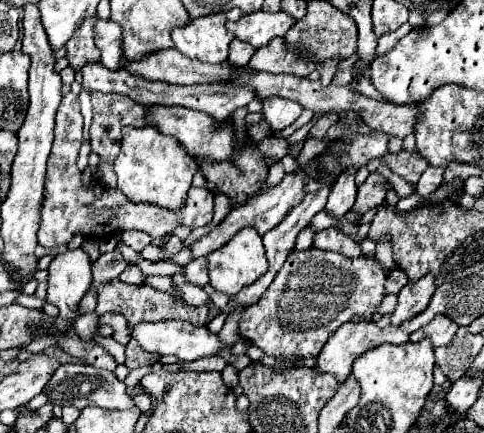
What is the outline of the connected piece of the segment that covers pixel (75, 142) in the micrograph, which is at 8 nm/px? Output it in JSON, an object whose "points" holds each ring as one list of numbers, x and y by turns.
{"points":[[67,92,59,104,57,118,55,118,55,140,47,161,45,178,45,202,41,212,41,226,37,232,39,244,45,248,55,248,61,244,69,244,75,232,83,236,91,234,95,238,113,234,117,230,141,230,153,238,163,234,171,234,177,226,187,228,201,228,207,226,213,218,213,194,205,188,191,188,187,204,183,206,181,214,163,210,153,204,135,204,129,202,125,194,119,194,117,188,105,188,103,184,81,184,81,172,77,168,77,154,83,142,83,116,79,112,79,98,73,92]]}

